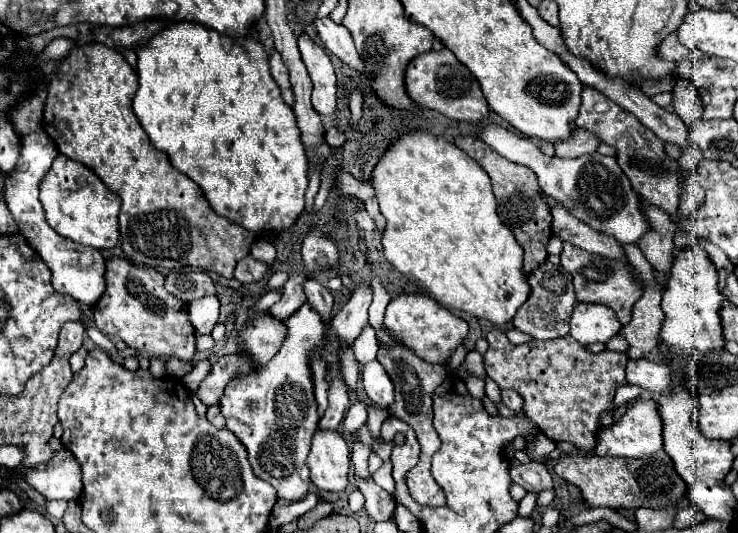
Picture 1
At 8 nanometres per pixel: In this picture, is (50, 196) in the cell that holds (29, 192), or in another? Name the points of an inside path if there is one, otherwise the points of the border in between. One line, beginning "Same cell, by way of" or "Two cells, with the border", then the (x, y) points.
Two cells, with the border (57, 158), (53, 162), (51, 169), (41, 180), (40, 199), (45, 209), (47, 222), (49, 222), (51, 228), (57, 234), (61, 235)

